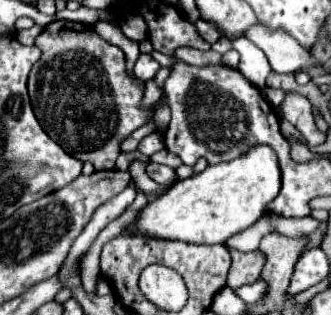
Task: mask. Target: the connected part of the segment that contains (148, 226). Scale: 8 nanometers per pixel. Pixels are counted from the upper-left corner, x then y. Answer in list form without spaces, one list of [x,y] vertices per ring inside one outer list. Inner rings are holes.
[[[257,145],[233,161],[209,165],[205,171],[179,181],[157,201],[149,203],[127,229],[147,237],[177,239],[185,243],[225,243],[231,235],[257,223],[279,191],[281,169],[277,155],[269,145]]]

